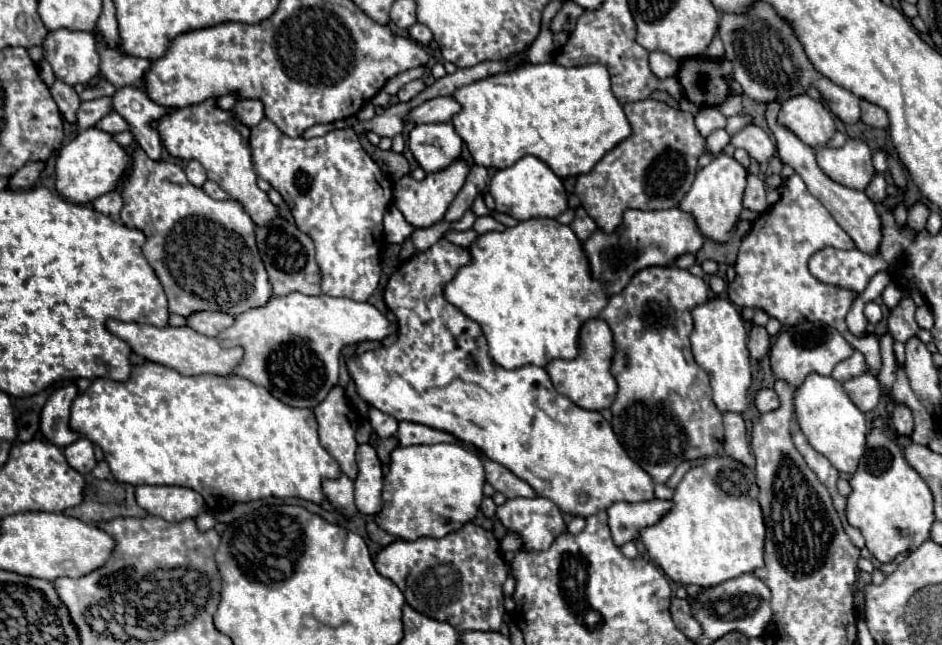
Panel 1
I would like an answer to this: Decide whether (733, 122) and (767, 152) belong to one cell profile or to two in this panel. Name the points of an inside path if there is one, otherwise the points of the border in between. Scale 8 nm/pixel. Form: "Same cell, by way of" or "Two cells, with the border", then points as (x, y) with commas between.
Two cells, with the border (731, 138), (734, 137), (735, 134), (740, 133), (742, 129), (745, 129), (749, 124), (752, 123)

